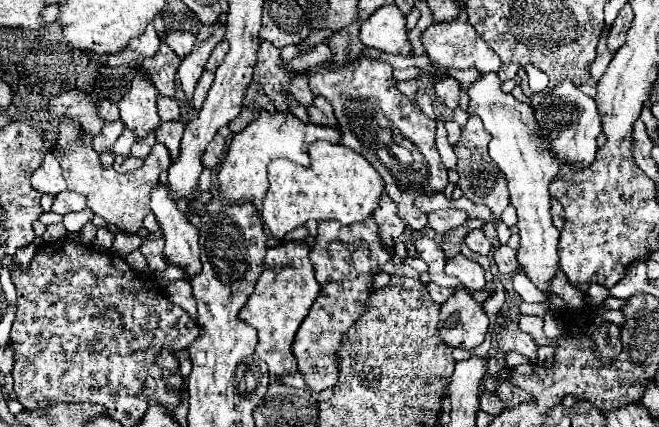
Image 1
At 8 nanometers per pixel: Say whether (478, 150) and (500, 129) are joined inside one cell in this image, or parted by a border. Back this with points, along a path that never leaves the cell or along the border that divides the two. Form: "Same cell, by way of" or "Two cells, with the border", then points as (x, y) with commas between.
Two cells, with the border (471, 115), (480, 117), (484, 128), (491, 134), (488, 152), (492, 160), (498, 165), (498, 168), (505, 174), (511, 203)

